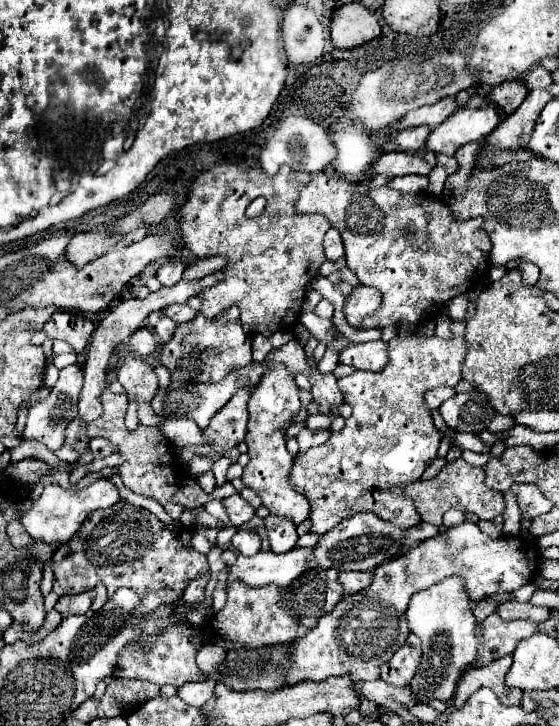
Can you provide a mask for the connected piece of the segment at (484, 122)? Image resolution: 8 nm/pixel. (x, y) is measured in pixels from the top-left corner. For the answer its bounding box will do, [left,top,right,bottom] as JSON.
[426,108,500,156]

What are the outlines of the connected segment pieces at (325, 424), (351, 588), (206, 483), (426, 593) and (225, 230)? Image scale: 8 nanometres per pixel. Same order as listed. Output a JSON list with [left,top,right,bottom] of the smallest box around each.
[[306,414,331,430],[338,572,372,596],[196,470,216,494],[406,576,480,704],[178,164,330,336]]

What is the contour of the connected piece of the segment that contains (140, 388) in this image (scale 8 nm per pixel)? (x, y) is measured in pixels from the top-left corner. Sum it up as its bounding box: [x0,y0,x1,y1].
[118,358,164,426]

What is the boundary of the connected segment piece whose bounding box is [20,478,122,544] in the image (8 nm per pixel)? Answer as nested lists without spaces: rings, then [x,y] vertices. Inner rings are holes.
[[[98,480],[94,484],[90,484],[84,490],[64,490],[62,486],[46,486],[42,496],[38,500],[34,500],[32,508],[20,518],[22,526],[26,528],[26,532],[34,538],[34,540],[44,540],[44,542],[58,542],[64,544],[68,542],[74,532],[80,528],[80,524],[86,520],[86,516],[92,510],[98,508],[110,508],[114,504],[122,502],[118,488],[112,484],[112,480]]]

